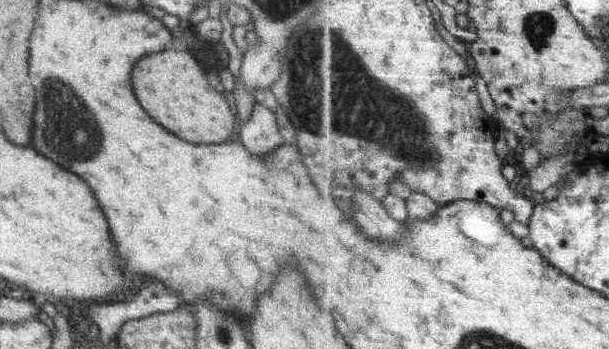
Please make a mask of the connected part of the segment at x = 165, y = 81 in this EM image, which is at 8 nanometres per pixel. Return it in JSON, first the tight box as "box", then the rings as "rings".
{"box":[133,49,238,145],"rings":[[[167,49],[137,61],[133,67],[133,91],[143,109],[183,141],[197,145],[203,141],[211,144],[227,142],[237,125],[238,117],[231,113],[227,101],[209,85],[199,61],[187,51]]]}

